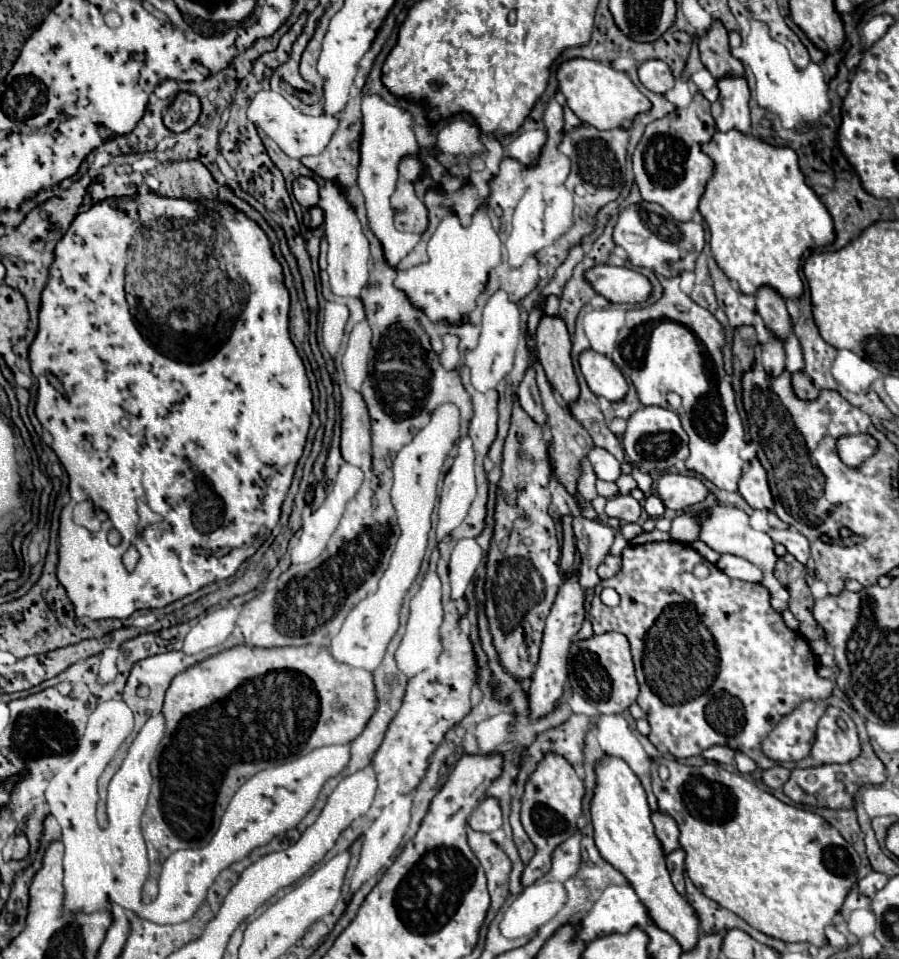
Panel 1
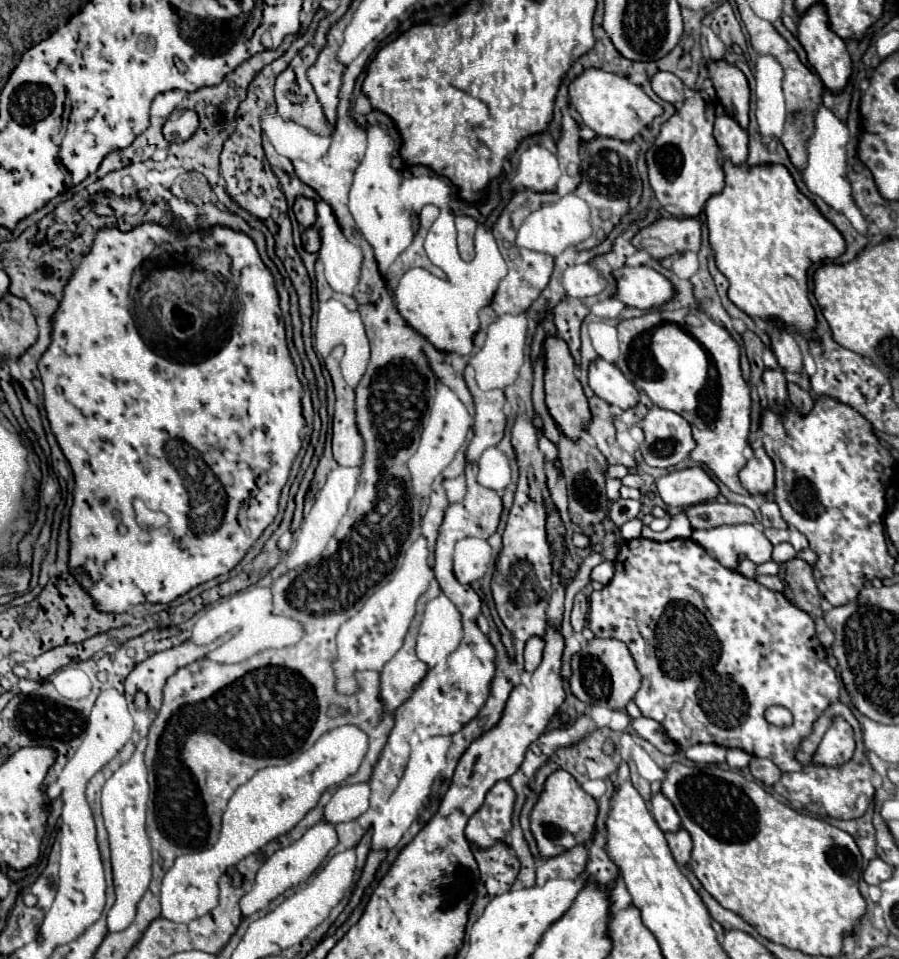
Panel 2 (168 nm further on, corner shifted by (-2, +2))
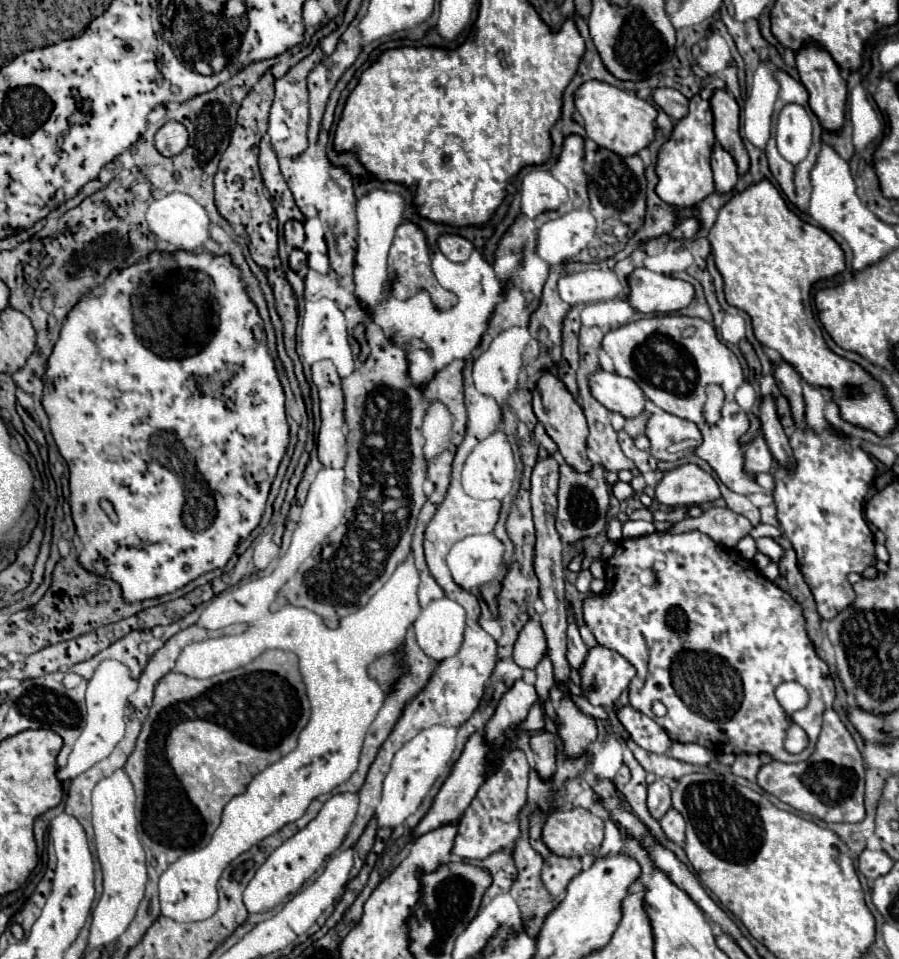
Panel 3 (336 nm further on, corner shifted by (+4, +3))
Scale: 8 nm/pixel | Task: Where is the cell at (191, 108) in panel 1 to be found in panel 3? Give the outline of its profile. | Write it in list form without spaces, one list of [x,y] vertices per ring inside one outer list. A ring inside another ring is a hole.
[[[167,122],[155,134],[155,148],[159,150],[159,154],[163,154],[167,158],[169,156],[177,156],[187,146],[187,136],[189,134],[187,134],[187,128],[183,124]]]

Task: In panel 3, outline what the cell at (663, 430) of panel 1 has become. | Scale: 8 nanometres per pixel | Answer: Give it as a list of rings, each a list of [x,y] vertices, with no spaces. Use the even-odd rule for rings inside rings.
[[[667,412],[653,414],[645,434],[651,440],[651,454],[657,460],[679,460],[703,442],[697,424]]]

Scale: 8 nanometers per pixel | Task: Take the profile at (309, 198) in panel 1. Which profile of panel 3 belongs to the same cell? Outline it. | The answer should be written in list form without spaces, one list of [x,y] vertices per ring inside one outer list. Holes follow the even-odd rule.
[[[295,220],[287,222],[283,236],[285,236],[287,246],[291,246],[291,248],[301,248],[301,246],[303,246],[303,236],[305,236],[305,234],[303,234],[303,224],[301,224],[301,222],[295,222]]]

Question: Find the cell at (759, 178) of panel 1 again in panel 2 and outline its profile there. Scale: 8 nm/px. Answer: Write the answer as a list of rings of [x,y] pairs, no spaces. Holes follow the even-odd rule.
[[[723,157],[723,171],[727,177],[725,189],[707,199],[705,213],[709,243],[715,253],[717,267],[729,279],[729,299],[749,317],[759,315],[765,321],[777,317],[787,327],[795,325],[801,333],[811,333],[815,327],[815,311],[809,303],[807,269],[811,263],[839,257],[845,251],[845,239],[841,239],[839,229],[819,213],[815,203],[799,191],[785,165],[733,165],[727,157]]]

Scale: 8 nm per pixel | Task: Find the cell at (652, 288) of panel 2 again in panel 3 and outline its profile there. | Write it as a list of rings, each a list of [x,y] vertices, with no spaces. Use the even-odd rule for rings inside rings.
[[[637,268],[629,276],[631,294],[627,302],[643,314],[669,314],[687,308],[695,298],[695,288],[679,278]]]

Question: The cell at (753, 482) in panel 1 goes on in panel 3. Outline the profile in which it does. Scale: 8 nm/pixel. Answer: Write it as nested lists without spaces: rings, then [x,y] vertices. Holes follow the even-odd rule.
[[[757,436],[751,444],[749,450],[745,454],[745,470],[759,474],[759,472],[769,472],[773,464],[773,456],[767,448],[767,442],[763,436]]]

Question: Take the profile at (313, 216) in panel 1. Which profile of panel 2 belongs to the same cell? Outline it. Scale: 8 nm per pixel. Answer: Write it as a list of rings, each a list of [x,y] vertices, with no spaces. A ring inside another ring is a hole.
[[[315,227],[303,229],[301,239],[303,239],[303,247],[305,247],[307,251],[317,251],[317,249],[321,247],[321,237],[319,237],[319,233],[317,233]]]

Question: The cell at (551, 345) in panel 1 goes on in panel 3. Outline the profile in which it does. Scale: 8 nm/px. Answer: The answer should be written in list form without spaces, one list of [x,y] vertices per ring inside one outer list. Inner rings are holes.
[[[545,372],[539,378],[539,382],[537,382],[535,390],[533,390],[533,410],[535,410],[537,420],[545,426],[547,434],[557,444],[557,450],[563,456],[563,460],[571,468],[575,468],[575,472],[589,472],[593,468],[593,464],[587,458],[587,444],[585,444],[585,440],[587,440],[589,432],[587,432],[585,414],[583,414],[581,406],[575,402],[575,398],[569,394],[565,384],[557,376]]]

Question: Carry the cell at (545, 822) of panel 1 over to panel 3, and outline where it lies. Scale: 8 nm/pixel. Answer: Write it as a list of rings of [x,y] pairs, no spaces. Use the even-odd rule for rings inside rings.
[[[585,808],[557,812],[543,826],[543,842],[557,856],[595,856],[603,842],[603,828],[603,820]]]

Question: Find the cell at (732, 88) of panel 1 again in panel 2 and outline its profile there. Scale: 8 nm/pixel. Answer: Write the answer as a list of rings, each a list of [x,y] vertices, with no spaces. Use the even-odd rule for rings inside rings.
[[[721,101],[717,103],[715,109],[717,117],[715,117],[715,139],[719,143],[719,147],[723,149],[725,157],[729,157],[735,165],[745,163],[747,161],[747,143],[749,143],[749,135],[747,129],[743,129],[735,117],[731,117],[727,113],[727,109],[721,105]]]

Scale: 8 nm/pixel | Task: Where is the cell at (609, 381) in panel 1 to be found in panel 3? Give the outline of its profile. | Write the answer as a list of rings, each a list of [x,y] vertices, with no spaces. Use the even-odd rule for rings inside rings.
[[[597,370],[591,376],[591,392],[593,396],[611,412],[619,412],[625,418],[639,416],[645,408],[643,390],[631,380],[619,374],[611,374],[605,370]]]

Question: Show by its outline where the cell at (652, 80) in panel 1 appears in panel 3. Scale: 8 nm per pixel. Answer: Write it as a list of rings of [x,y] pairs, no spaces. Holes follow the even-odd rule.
[[[657,88],[653,92],[653,100],[663,108],[667,116],[671,116],[675,122],[679,122],[689,112],[689,100],[673,90],[673,88]]]

